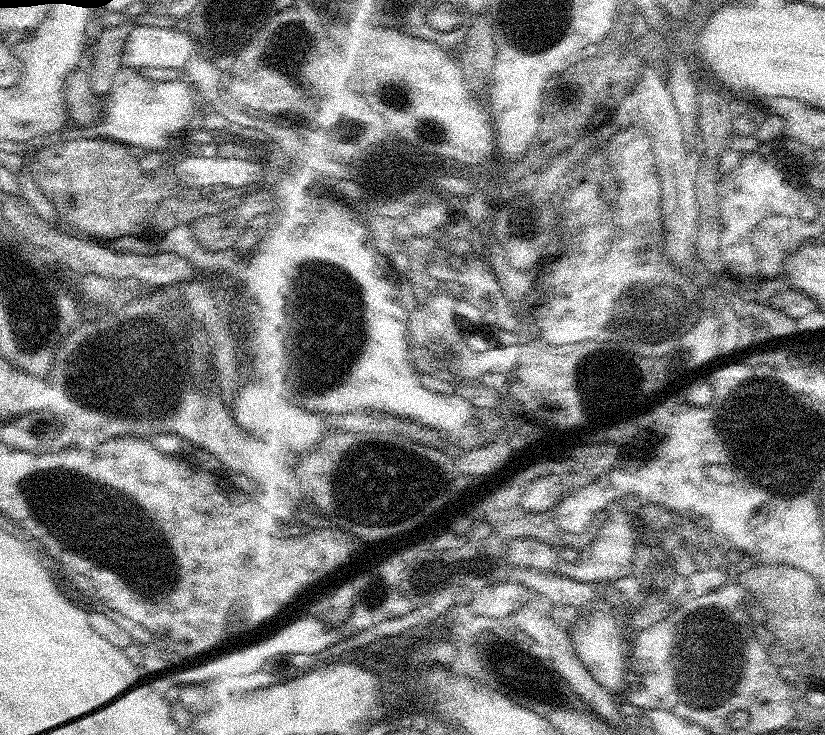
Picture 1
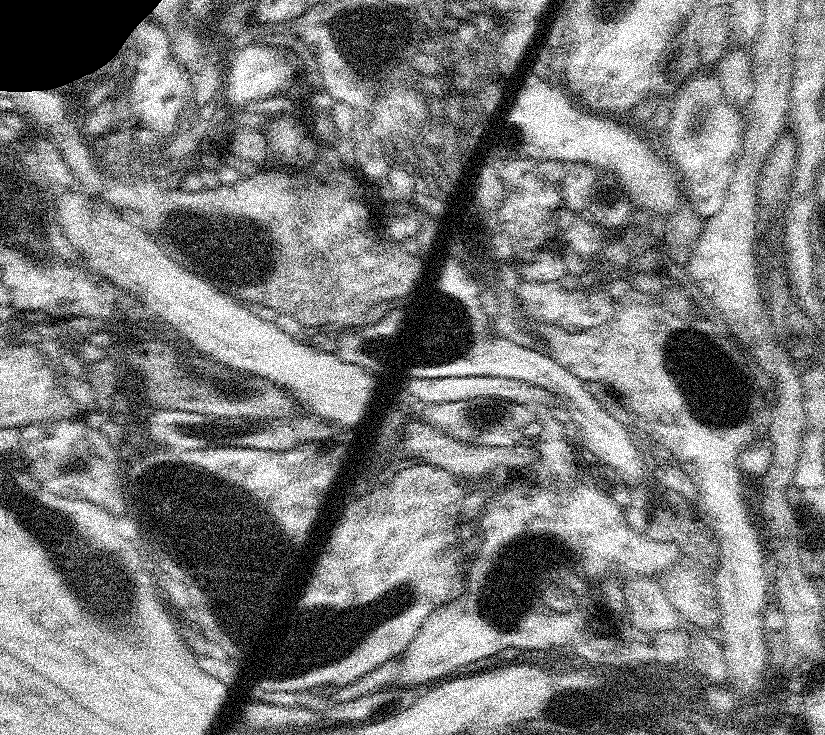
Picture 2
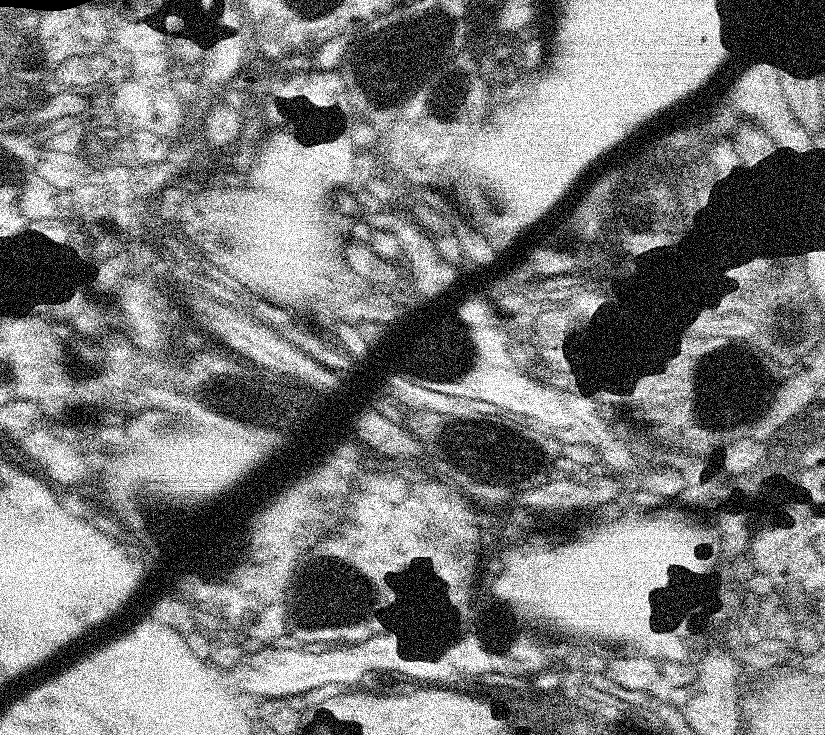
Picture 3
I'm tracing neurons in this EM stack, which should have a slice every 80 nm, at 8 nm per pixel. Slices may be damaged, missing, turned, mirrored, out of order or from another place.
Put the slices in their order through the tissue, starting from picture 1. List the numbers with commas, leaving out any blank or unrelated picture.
1, 3, 2

